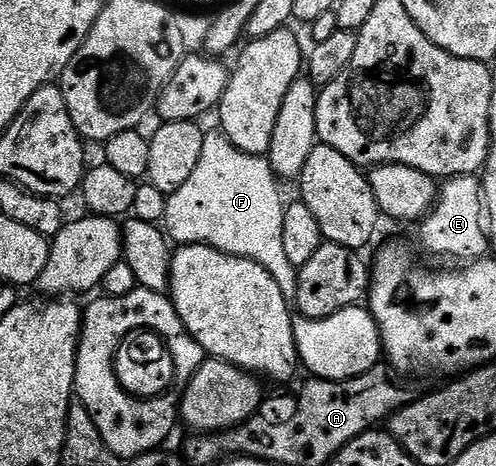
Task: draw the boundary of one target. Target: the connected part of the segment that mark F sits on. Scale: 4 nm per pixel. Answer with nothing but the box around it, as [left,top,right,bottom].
[163,130,298,301]

